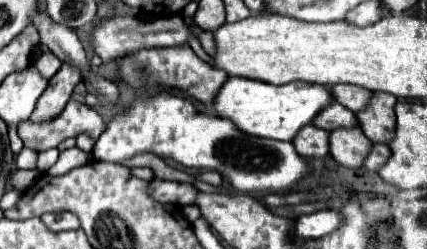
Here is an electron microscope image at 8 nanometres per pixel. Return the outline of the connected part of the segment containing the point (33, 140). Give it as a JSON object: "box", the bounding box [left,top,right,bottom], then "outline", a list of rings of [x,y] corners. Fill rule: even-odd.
{"box":[17,99,105,153],"outline":[[[69,99],[59,117],[53,117],[43,123],[35,123],[31,119],[23,121],[17,131],[27,149],[37,153],[57,147],[67,137],[77,137],[79,133],[89,133],[93,139],[99,137],[101,129],[105,129],[105,121],[93,107]]]}

